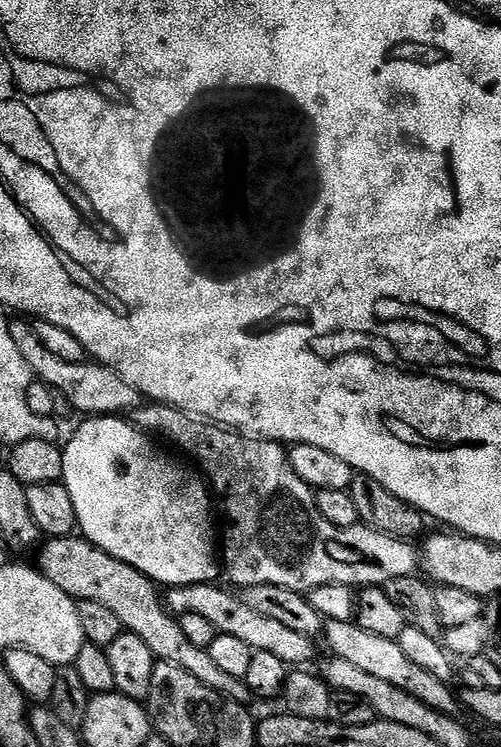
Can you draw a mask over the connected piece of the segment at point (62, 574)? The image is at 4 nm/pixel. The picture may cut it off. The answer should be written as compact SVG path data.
M82 536L53 537L39 549L39 552L39 571L62 589L67 596L77 602L94 601L106 606L117 615L125 631L138 634L138 638L142 638L142 642L150 646L157 661L178 666L186 670L186 674L194 674L194 678L198 678L215 692L224 694L229 691L227 689L230 687L228 675L218 670L218 666L214 666L208 651L194 646L184 637L179 619L166 611L161 593L160 596L156 593L157 585L147 576L134 570L128 563L122 563L102 549L94 547Z

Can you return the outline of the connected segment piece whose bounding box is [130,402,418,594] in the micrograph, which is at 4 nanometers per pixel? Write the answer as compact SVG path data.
M155 402L145 403L143 406L137 407L135 411L131 413L130 420L141 432L147 432L153 437L159 438L161 441L163 441L162 439L169 440L174 447L181 448L186 455L193 456L193 458L200 463L201 469L199 468L199 471L202 473L203 479L206 481L209 489L218 497L219 523L220 520L224 523L224 532L222 528L222 572L225 577L228 575L229 578L236 583L235 587L237 589L249 588L250 586L278 586L286 590L294 590L295 592L307 594L318 586L330 586L331 584L383 586L394 578L410 576L417 571L418 552L409 541L395 540L392 536L382 534L378 530L368 527L368 525L363 522L350 526L349 528L335 528L334 526L330 526L330 522L326 522L320 517L316 513L316 501L314 499L313 489L309 488L308 484L302 482L302 480L294 474L292 467L289 466L285 445L275 440L258 440L242 436L240 433L233 432L223 426L217 426L211 422L205 422L197 417L191 416L188 412L183 412L181 408L175 408L169 404L158 404Z

